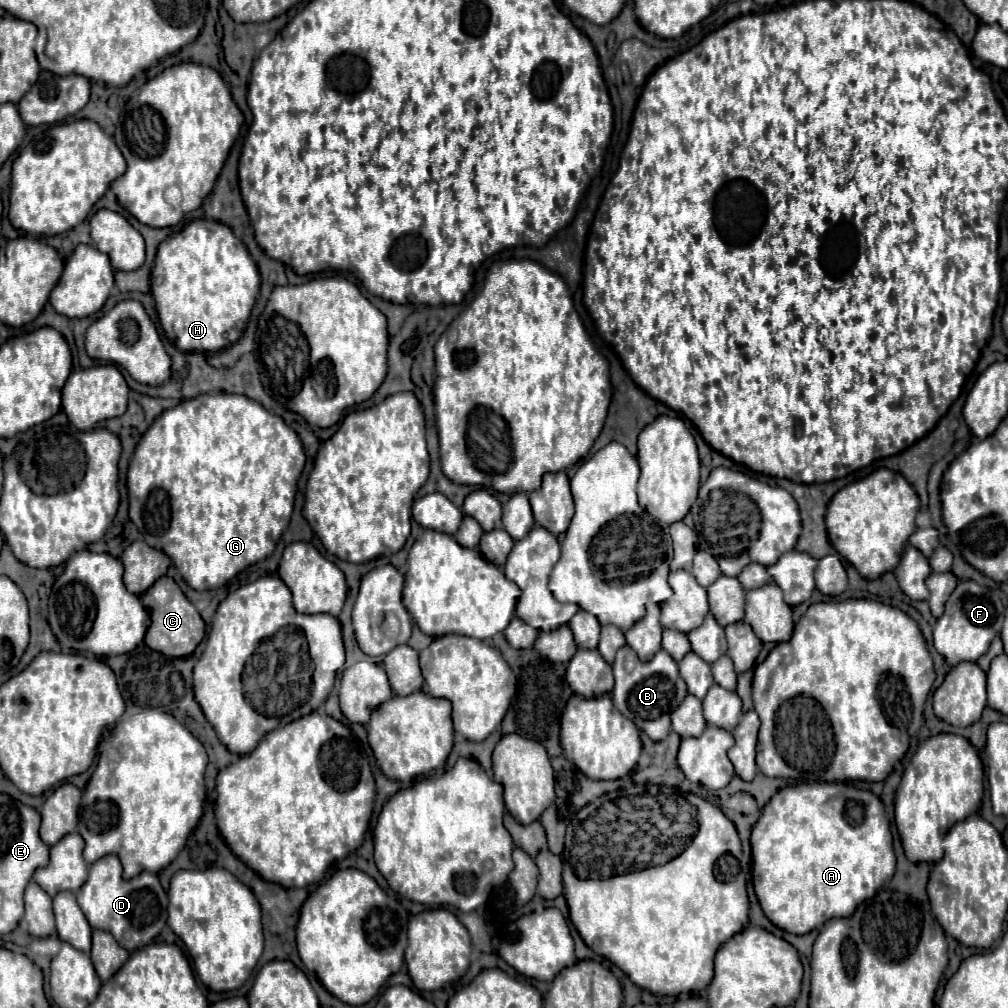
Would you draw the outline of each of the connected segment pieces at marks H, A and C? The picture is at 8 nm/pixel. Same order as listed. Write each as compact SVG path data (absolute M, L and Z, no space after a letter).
M196 219L164 240L152 268L152 296L164 334L180 352L220 352L238 342L260 292L260 274L228 226Z
M814 782L814 784L800 784L800 786L788 786L782 788L780 792L776 792L770 802L764 806L760 820L756 822L756 826L752 828L752 882L754 882L754 890L758 896L758 902L766 914L766 918L778 926L784 932L790 934L808 934L810 930L820 928L824 922L828 922L830 918L838 918L838 916L852 916L852 912L864 902L870 900L886 880L890 880L894 876L894 864L896 864L896 856L892 850L892 834L890 834L890 822L886 818L884 806L880 802L878 796L874 796L872 792L866 790L858 790L852 784L844 784L844 782Z
M162 576L160 580L156 580L156 584L148 592L144 592L142 604L150 612L150 618L152 618L152 624L144 638L144 642L150 650L156 650L170 658L186 658L202 642L202 638L206 634L206 624L172 578Z

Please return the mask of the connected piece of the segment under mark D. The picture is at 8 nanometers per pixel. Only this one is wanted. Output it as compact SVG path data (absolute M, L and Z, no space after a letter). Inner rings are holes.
M104 856L90 864L90 876L76 894L78 904L92 928L110 932L122 948L134 952L150 944L166 926L168 898L156 874L142 872L132 880L122 878L122 864L116 856Z

